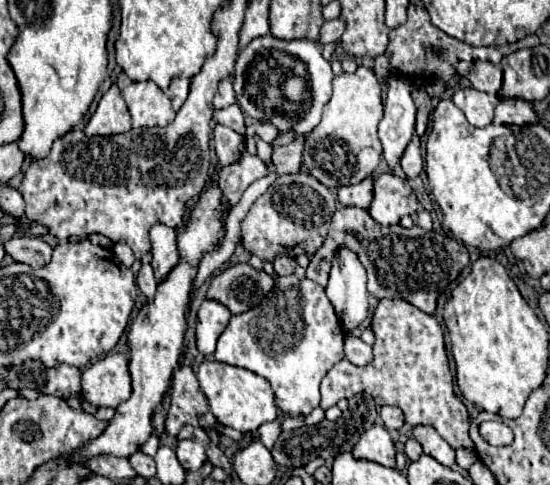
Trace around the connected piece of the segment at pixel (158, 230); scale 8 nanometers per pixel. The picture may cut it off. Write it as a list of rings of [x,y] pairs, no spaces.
[[[152,225],[150,229],[152,239],[152,269],[156,281],[162,281],[166,273],[180,261],[178,247],[176,247],[176,231],[166,225]]]

